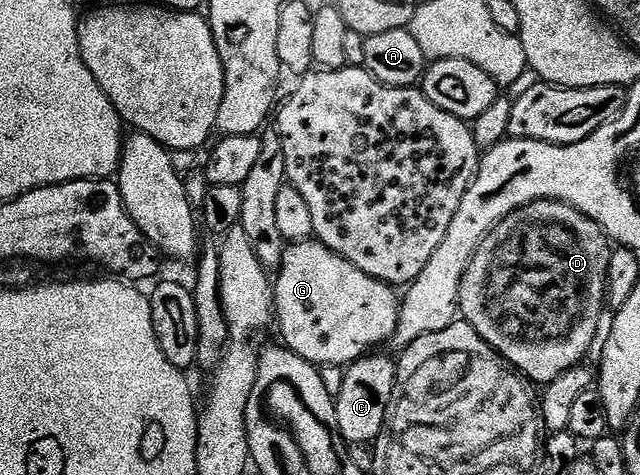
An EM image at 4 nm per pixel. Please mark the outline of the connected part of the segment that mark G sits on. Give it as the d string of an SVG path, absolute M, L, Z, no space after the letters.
M315 238L305 239L303 243L288 243L284 249L282 265L274 279L276 292L275 322L280 323L283 346L298 357L313 365L339 367L363 359L379 343L387 344L396 331L400 320L401 296L397 288L383 283L350 265L342 256L336 255L326 245Z

